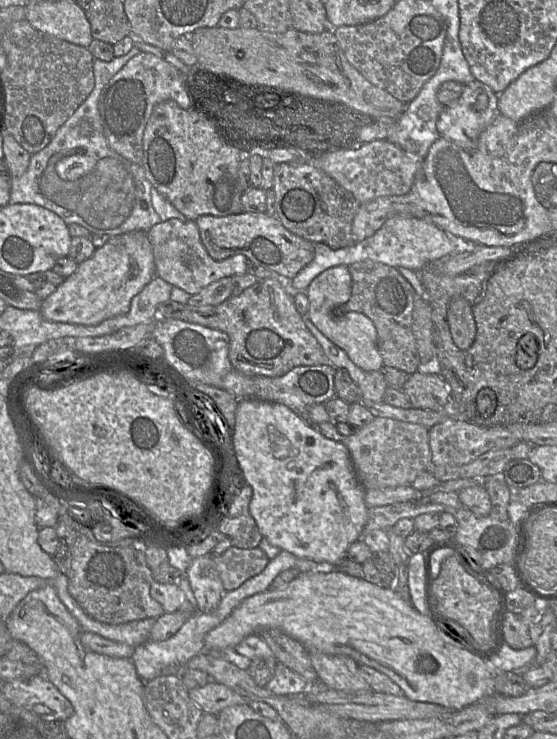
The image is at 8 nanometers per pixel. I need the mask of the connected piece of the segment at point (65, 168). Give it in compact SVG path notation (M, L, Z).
M137 46L124 56L114 57L110 62L94 59L94 88L87 99L56 131L55 136L38 153L32 154L26 171L17 177L10 177L10 198L8 204L36 204L58 215L67 225L78 224L91 234L118 236L144 231L147 233L154 225L177 219L189 221L147 180L141 164L135 164L113 151L104 135L98 101L101 92L110 79L134 56L141 51Z

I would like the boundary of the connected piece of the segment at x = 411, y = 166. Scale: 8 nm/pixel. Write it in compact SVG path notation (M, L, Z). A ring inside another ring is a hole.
M382 139L326 152L315 156L313 162L351 192L359 203L365 203L381 196L408 194L420 174L422 161L416 154L408 154L396 144Z

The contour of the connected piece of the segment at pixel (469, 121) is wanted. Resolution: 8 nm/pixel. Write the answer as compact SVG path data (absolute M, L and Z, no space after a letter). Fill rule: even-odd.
M474 80L464 85L461 96L444 106L437 120L440 137L448 139L466 151L473 151L478 145L481 133L500 114L499 95L489 86ZM485 94L488 106L485 110L476 111L478 97Z

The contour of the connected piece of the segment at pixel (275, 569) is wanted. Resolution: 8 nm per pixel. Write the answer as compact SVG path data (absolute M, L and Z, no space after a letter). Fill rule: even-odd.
M264 537L258 547L263 550L270 559L266 568L260 574L245 581L239 588L225 592L214 612L201 613L196 611L170 638L160 642L147 641L135 648L131 660L142 681L149 682L161 675L181 676L181 672L184 670L186 663L194 656L206 651L204 644L206 634L221 624L243 600L268 590L275 577L283 571L292 568L298 569L301 572L331 572L335 570L334 565L328 562L317 563L312 560L298 558L288 551L273 546Z

